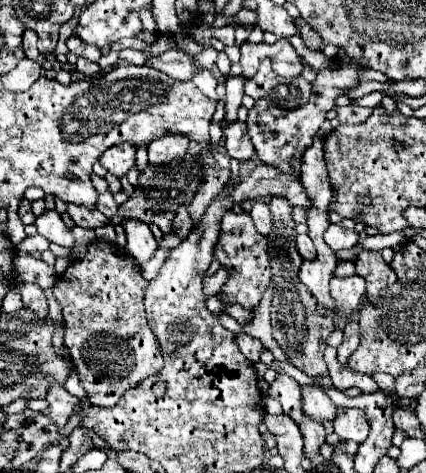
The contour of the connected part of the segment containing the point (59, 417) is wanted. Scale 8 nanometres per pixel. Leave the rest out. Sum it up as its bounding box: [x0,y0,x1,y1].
[46,383,80,427]

